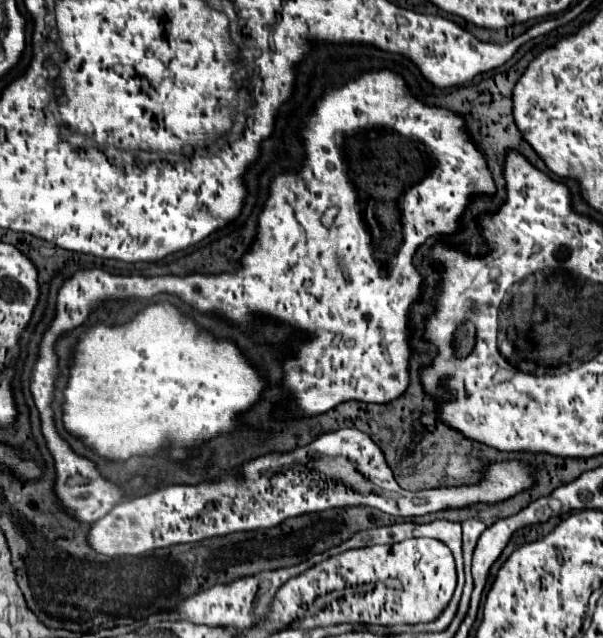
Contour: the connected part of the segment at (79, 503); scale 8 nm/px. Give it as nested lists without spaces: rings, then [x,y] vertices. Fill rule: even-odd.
[[[381,69],[381,71],[365,71],[361,73],[359,77],[355,79],[349,79],[343,87],[337,87],[337,89],[325,89],[323,97],[315,103],[315,107],[301,119],[299,127],[297,127],[297,135],[303,143],[303,159],[299,163],[299,169],[297,171],[289,171],[289,173],[279,173],[271,179],[269,183],[269,195],[267,195],[267,201],[263,205],[263,211],[259,213],[257,217],[257,233],[255,233],[255,239],[251,243],[251,247],[247,249],[247,253],[241,257],[241,263],[239,263],[239,269],[233,271],[233,273],[191,273],[191,275],[185,275],[185,277],[177,277],[177,275],[163,275],[163,277],[141,277],[141,275],[111,275],[103,269],[79,269],[75,271],[71,277],[67,277],[57,293],[57,305],[55,305],[55,317],[51,319],[51,324],[47,329],[43,340],[39,347],[39,353],[37,353],[37,361],[33,365],[33,373],[31,373],[31,381],[29,381],[29,393],[33,397],[33,403],[39,411],[39,421],[41,421],[41,433],[43,433],[43,439],[45,439],[45,445],[49,449],[49,453],[53,455],[53,461],[55,461],[55,487],[53,487],[53,493],[57,497],[57,503],[61,505],[61,509],[71,517],[75,519],[77,523],[81,525],[91,525],[95,523],[99,517],[107,515],[123,497],[123,489],[107,483],[99,471],[95,469],[95,465],[89,461],[89,459],[83,459],[79,457],[77,453],[73,453],[67,445],[67,441],[63,441],[57,431],[55,431],[55,425],[53,425],[53,411],[51,411],[51,395],[53,395],[53,383],[55,383],[55,377],[57,377],[57,359],[55,359],[55,353],[53,353],[53,343],[55,339],[59,337],[59,333],[67,331],[67,329],[73,329],[73,327],[79,327],[81,323],[87,321],[91,309],[101,303],[101,301],[119,301],[119,299],[125,299],[125,297],[133,297],[133,299],[147,299],[147,297],[155,297],[159,293],[171,293],[171,295],[177,295],[181,297],[183,301],[187,301],[189,305],[197,307],[199,311],[217,311],[221,315],[225,315],[225,319],[229,319],[231,323],[237,323],[239,327],[249,327],[253,315],[257,313],[263,313],[263,315],[271,315],[279,321],[289,321],[291,325],[295,325],[297,329],[305,331],[309,335],[309,341],[307,343],[301,343],[297,345],[297,357],[293,359],[287,359],[285,361],[285,387],[291,391],[291,395],[295,397],[295,403],[291,407],[291,415],[317,415],[317,413],[325,413],[329,409],[333,409],[335,405],[339,403],[345,403],[345,401],[365,401],[365,403],[377,403],[377,405],[385,405],[385,403],[391,403],[395,399],[399,399],[407,387],[409,387],[409,359],[411,355],[415,353],[409,345],[409,337],[411,337],[411,327],[409,327],[409,311],[411,311],[411,305],[413,303],[419,303],[421,301],[421,287],[425,283],[425,277],[423,273],[413,267],[413,255],[415,251],[429,239],[429,237],[447,237],[447,235],[455,235],[459,233],[461,229],[461,217],[465,213],[465,209],[469,207],[469,201],[473,195],[487,195],[487,197],[493,197],[495,195],[495,181],[491,177],[491,171],[487,167],[487,161],[483,157],[483,153],[479,151],[477,143],[473,141],[471,133],[465,129],[465,119],[451,111],[451,109],[445,109],[445,107],[437,107],[437,105],[427,105],[423,101],[419,101],[407,87],[405,79],[401,75],[397,75],[393,69]],[[331,205],[337,205],[341,207],[341,217],[335,219],[333,227],[331,229],[325,229],[323,223],[321,223],[321,215],[325,209],[329,209]],[[337,253],[345,259],[345,265],[347,265],[347,275],[341,273],[339,265],[333,261],[337,257]]]

